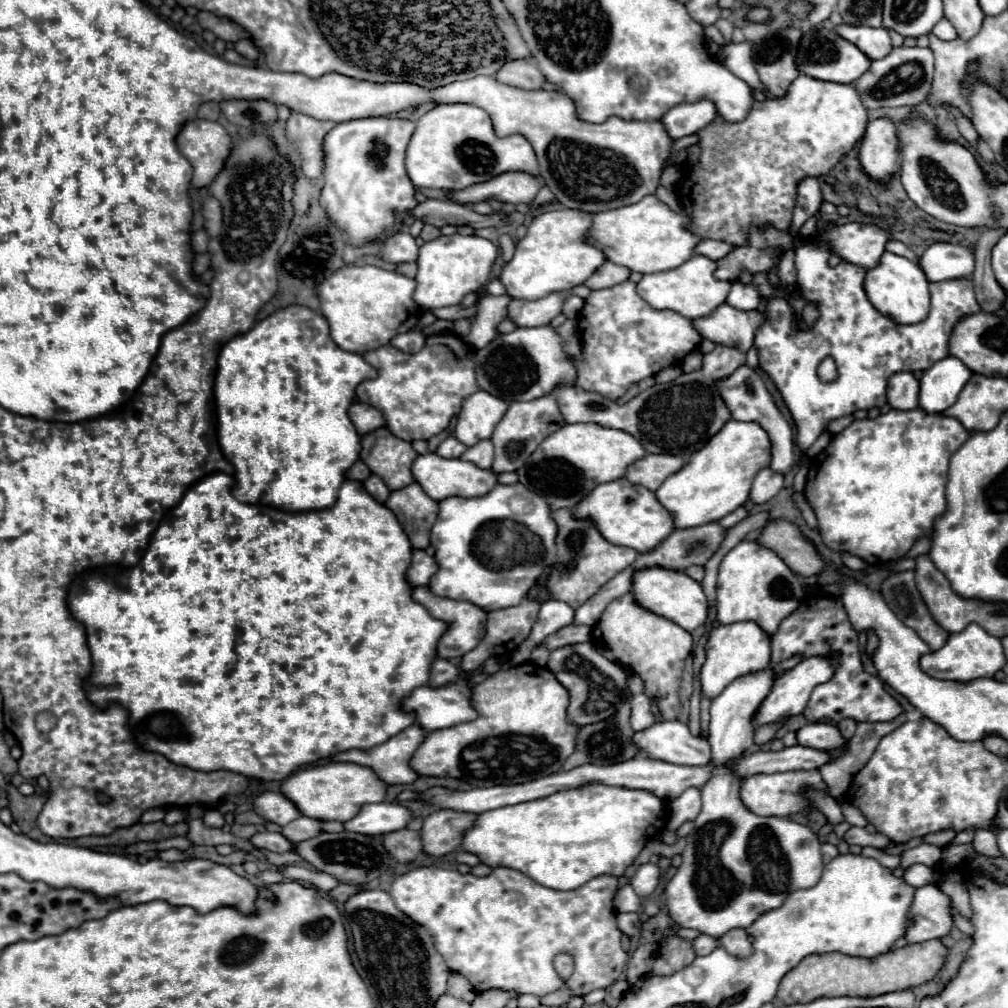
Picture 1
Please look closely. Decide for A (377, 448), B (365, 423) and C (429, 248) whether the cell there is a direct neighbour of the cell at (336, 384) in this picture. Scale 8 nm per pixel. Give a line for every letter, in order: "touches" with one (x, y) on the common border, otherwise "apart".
A: touches (360, 447)
B: touches (351, 421)
C: apart

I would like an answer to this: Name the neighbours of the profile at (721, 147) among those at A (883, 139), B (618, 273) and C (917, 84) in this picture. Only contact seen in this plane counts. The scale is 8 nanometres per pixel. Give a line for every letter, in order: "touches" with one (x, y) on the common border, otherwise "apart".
A: touches (864, 133)
B: apart
C: touches (859, 96)

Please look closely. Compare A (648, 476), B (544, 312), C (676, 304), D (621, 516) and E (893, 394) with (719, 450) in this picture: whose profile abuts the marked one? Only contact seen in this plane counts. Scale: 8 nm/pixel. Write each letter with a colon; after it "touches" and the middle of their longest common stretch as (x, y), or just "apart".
A: touches (671, 475)
B: apart
C: apart
D: touches (666, 509)
E: apart

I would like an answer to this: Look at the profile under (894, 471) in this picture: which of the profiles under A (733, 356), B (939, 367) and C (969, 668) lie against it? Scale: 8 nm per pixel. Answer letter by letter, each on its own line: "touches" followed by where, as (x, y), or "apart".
A: apart
B: touches (928, 411)
C: apart

